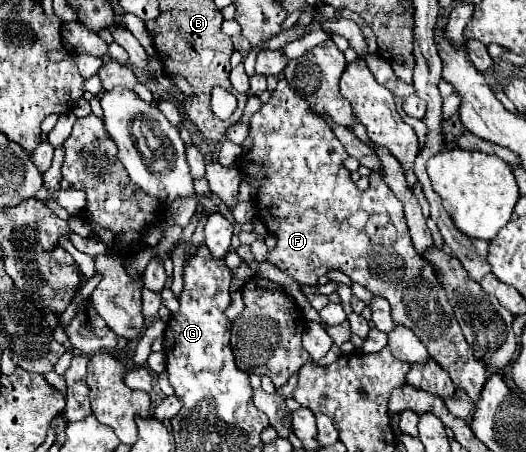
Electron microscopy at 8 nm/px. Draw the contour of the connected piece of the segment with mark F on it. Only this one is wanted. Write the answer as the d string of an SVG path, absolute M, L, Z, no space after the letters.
M279 80L271 100L263 104L257 114L253 114L249 136L253 138L253 148L245 150L239 166L245 174L261 180L257 190L259 218L277 238L277 246L269 250L269 262L295 278L299 284L307 286L317 286L317 280L325 276L327 270L339 270L375 296L385 298L393 308L393 320L413 330L429 350L429 356L451 376L453 384L463 388L471 396L473 404L477 404L481 388L487 380L487 370L479 360L475 360L473 350L469 350L433 266L413 250L403 206L383 182L381 174L373 176L373 190L361 192L349 178L349 170L343 168L343 160L349 154L345 154L345 148L333 130L309 110L309 104L303 98L297 98L285 80Z

